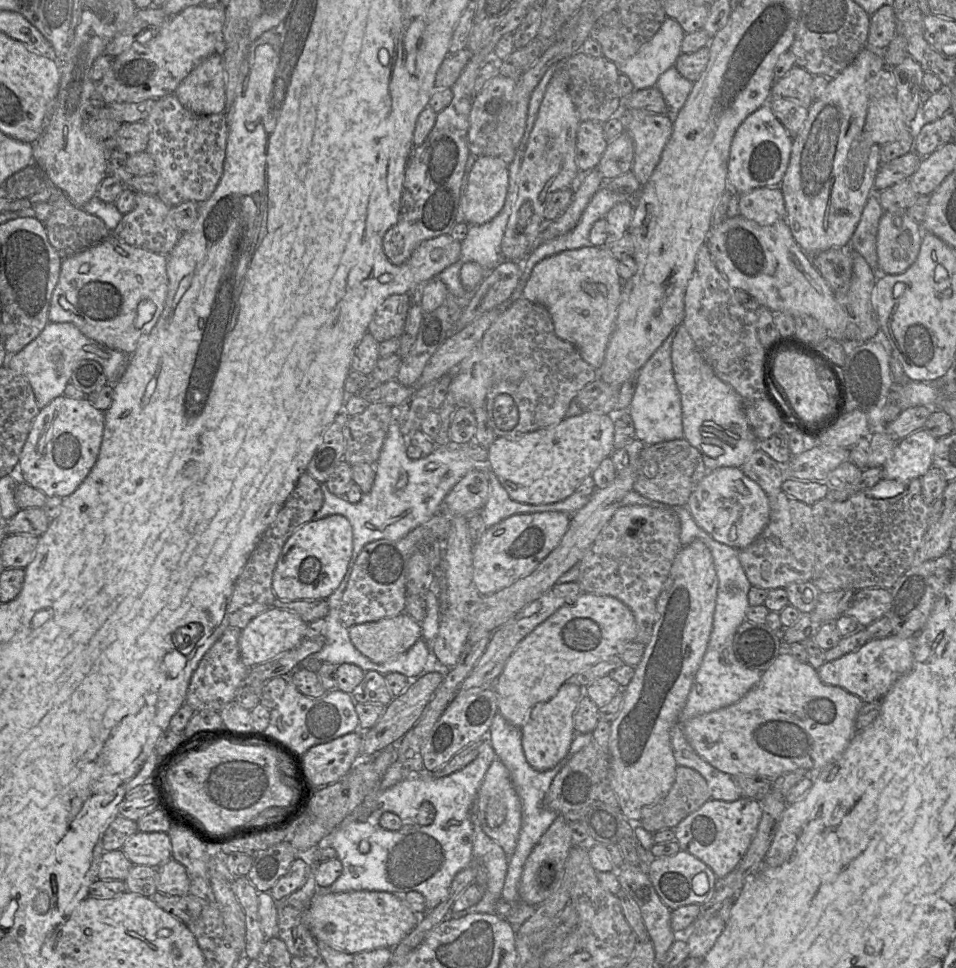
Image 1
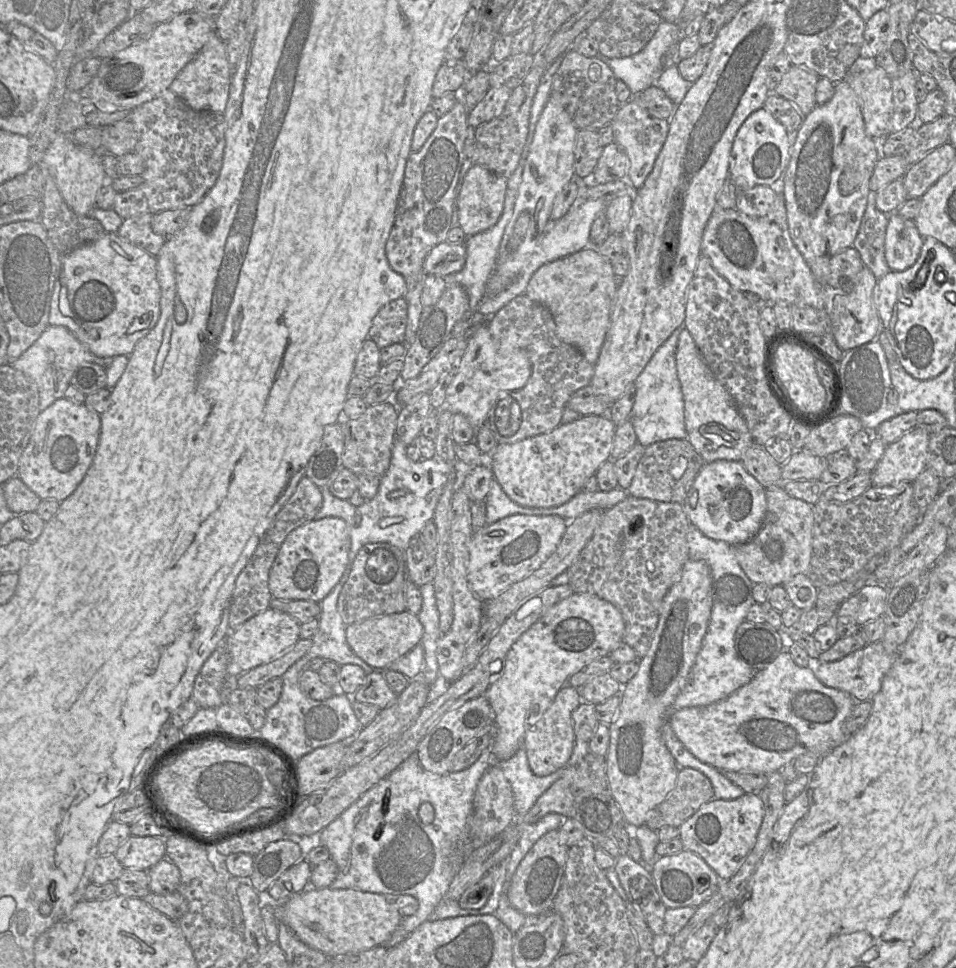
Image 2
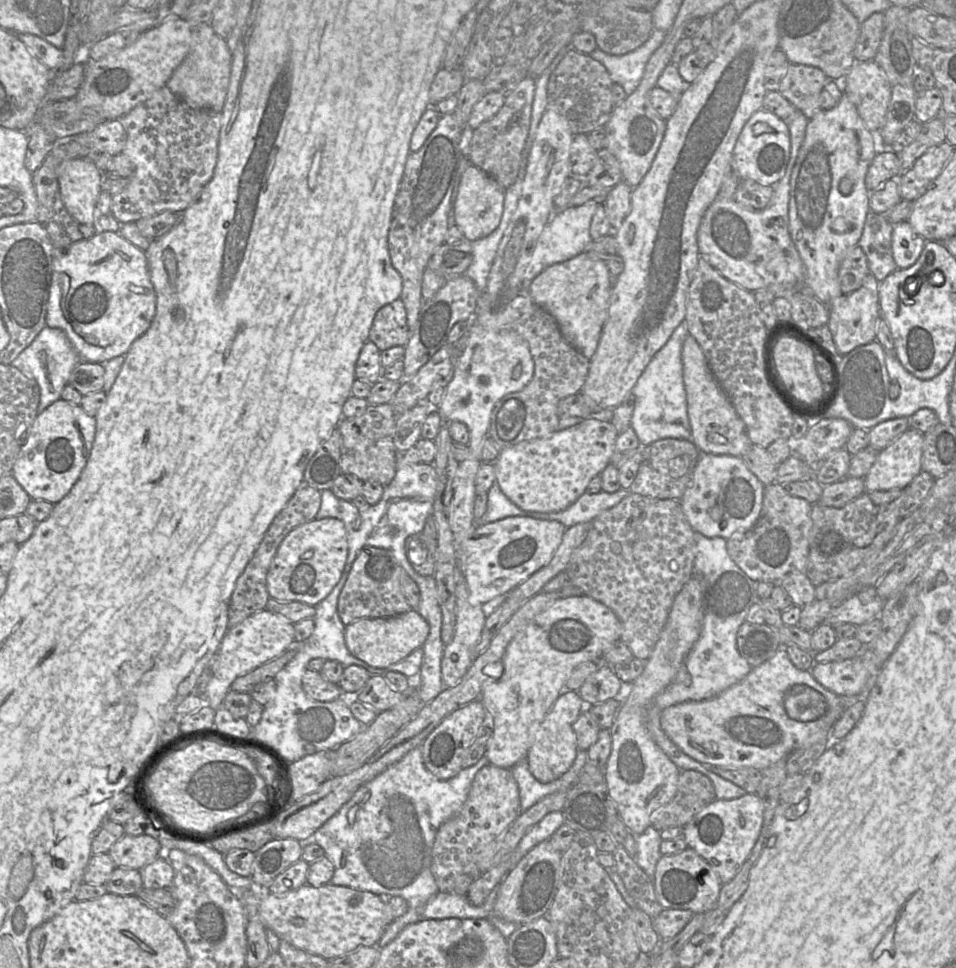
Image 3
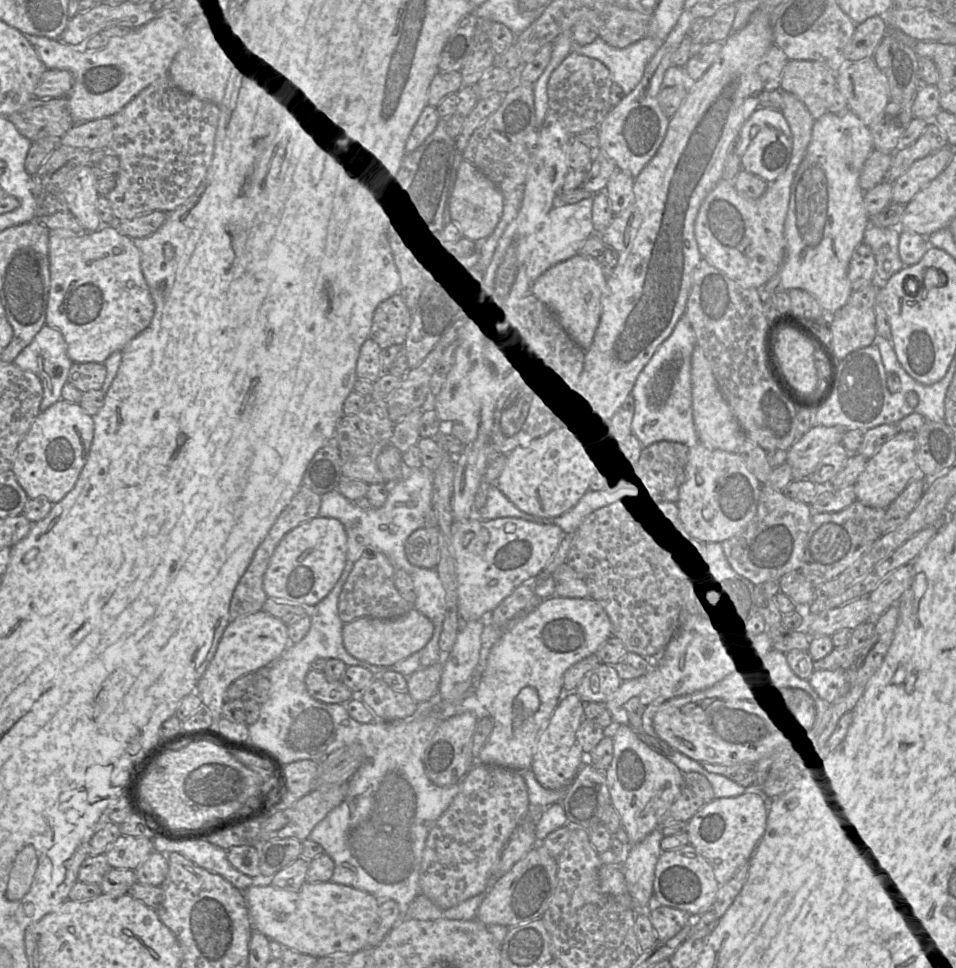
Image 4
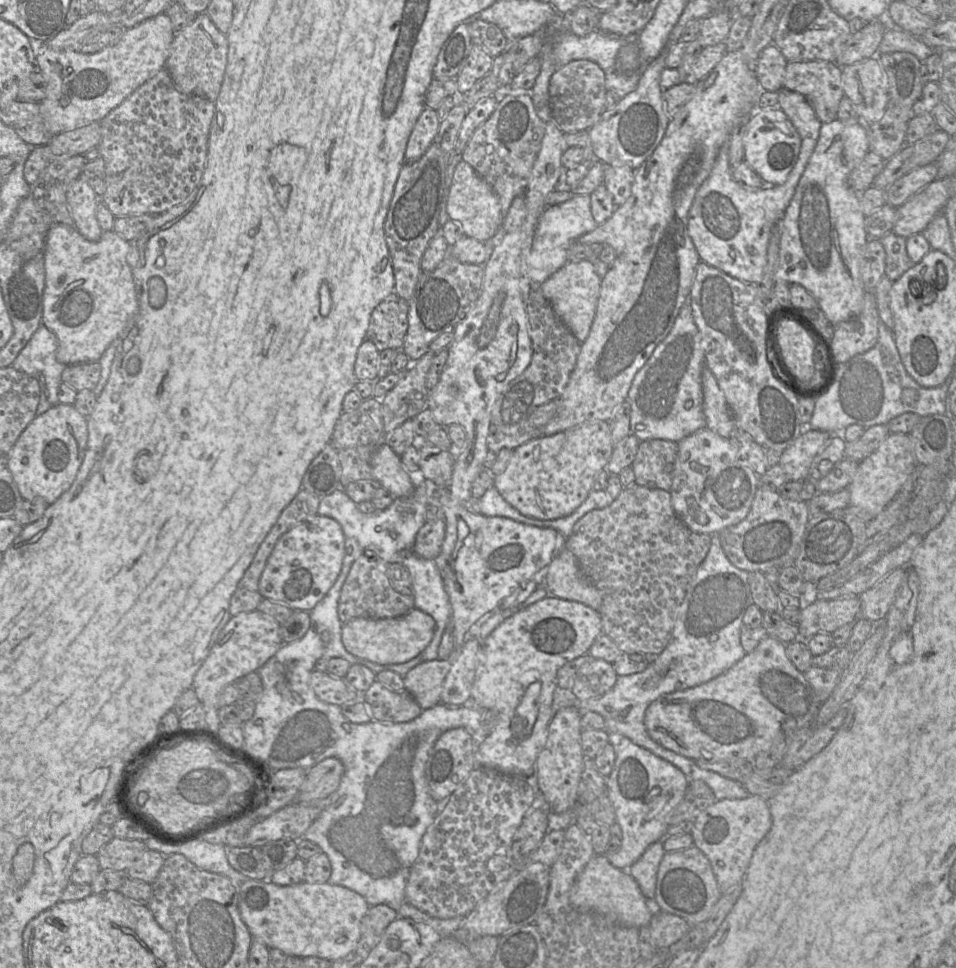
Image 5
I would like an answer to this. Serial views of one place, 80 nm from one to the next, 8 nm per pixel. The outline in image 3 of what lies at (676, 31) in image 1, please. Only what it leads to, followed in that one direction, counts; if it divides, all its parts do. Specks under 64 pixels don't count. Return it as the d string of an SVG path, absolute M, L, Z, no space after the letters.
M653 29L650 37L643 45L624 55L607 54L599 48L588 55L605 66L612 82L620 84L628 96L639 86L647 62L661 46L666 33L662 30Z

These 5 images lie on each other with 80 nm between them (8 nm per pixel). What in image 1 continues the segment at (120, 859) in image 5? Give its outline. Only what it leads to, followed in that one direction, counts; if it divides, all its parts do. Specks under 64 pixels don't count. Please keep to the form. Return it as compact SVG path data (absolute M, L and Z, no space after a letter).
M137 831L121 849L133 865L157 868L172 858L172 846L167 832Z

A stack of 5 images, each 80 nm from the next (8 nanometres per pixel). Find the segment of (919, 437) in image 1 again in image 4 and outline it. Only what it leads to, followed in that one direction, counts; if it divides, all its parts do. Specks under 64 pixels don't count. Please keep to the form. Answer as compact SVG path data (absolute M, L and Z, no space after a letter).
M899 431L870 457L855 486L856 498L862 504L886 509L919 474L916 462L916 433Z

